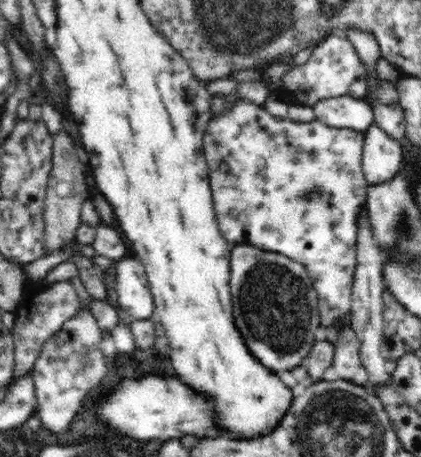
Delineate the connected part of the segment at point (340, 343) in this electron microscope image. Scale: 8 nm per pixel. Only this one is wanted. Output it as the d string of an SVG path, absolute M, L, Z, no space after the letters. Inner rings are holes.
M349 322L337 332L334 345L333 367L342 380L361 382L364 376L364 367L360 360L359 340L350 327Z

